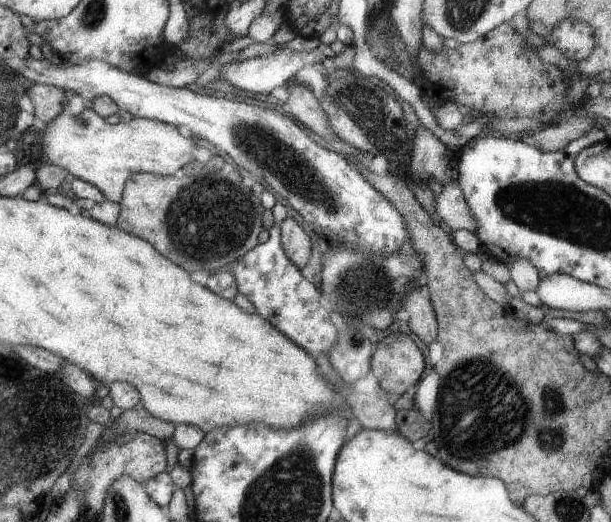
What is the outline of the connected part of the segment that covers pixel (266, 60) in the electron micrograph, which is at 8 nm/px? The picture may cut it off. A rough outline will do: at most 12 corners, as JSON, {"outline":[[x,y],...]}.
{"outline":[[327,47],[288,48],[228,65],[217,79],[250,93],[269,93]]}

